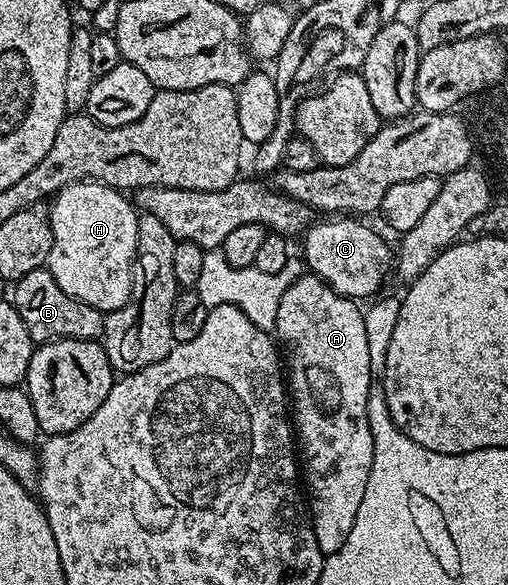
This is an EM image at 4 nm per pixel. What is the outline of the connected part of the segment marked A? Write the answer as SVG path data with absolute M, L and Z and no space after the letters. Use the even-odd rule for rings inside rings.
M305 273L282 294L274 328L275 338L286 356L290 407L294 412L294 431L302 456L302 479L307 487L306 503L310 508L318 549L325 557L338 553L346 537L350 537L354 517L358 517L358 505L362 505L362 497L366 494L366 481L370 481L370 465L374 461L374 437L368 424L368 394L374 382L374 372L370 365L370 345L366 341L364 311L356 307L359 306L353 300L340 295L317 275Z

